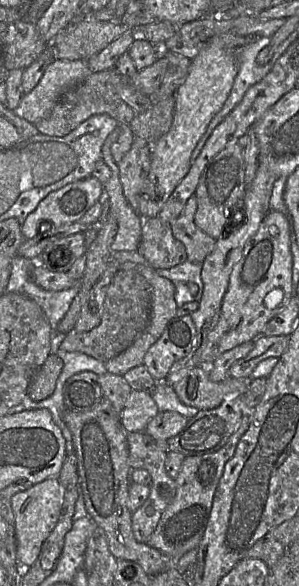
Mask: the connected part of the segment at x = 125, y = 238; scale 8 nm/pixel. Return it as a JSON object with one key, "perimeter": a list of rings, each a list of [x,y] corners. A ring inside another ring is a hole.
{"perimeter":[[[116,127],[108,135],[102,147],[102,159],[111,170],[111,177],[104,185],[105,197],[109,201],[109,214],[115,218],[118,225],[111,251],[137,251],[144,219],[132,209],[123,193],[118,164],[114,161],[110,150],[118,135],[119,129]]]}

